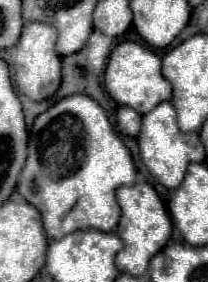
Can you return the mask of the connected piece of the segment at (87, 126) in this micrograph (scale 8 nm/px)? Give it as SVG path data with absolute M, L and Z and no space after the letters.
M88 95L64 97L34 119L26 163L18 193L40 211L50 239L60 239L76 229L112 231L120 219L114 191L136 180L130 151L110 125L104 109Z

